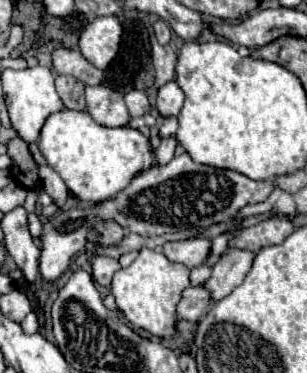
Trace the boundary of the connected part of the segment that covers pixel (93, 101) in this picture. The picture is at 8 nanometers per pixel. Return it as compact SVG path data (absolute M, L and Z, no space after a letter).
M86 86L88 114L102 126L126 126L130 114L124 96L108 86Z

